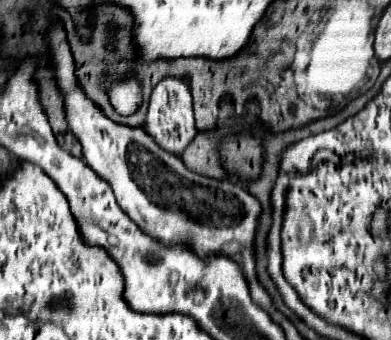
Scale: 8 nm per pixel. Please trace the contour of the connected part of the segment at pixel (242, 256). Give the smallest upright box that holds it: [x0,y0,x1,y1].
[48,23,276,321]

